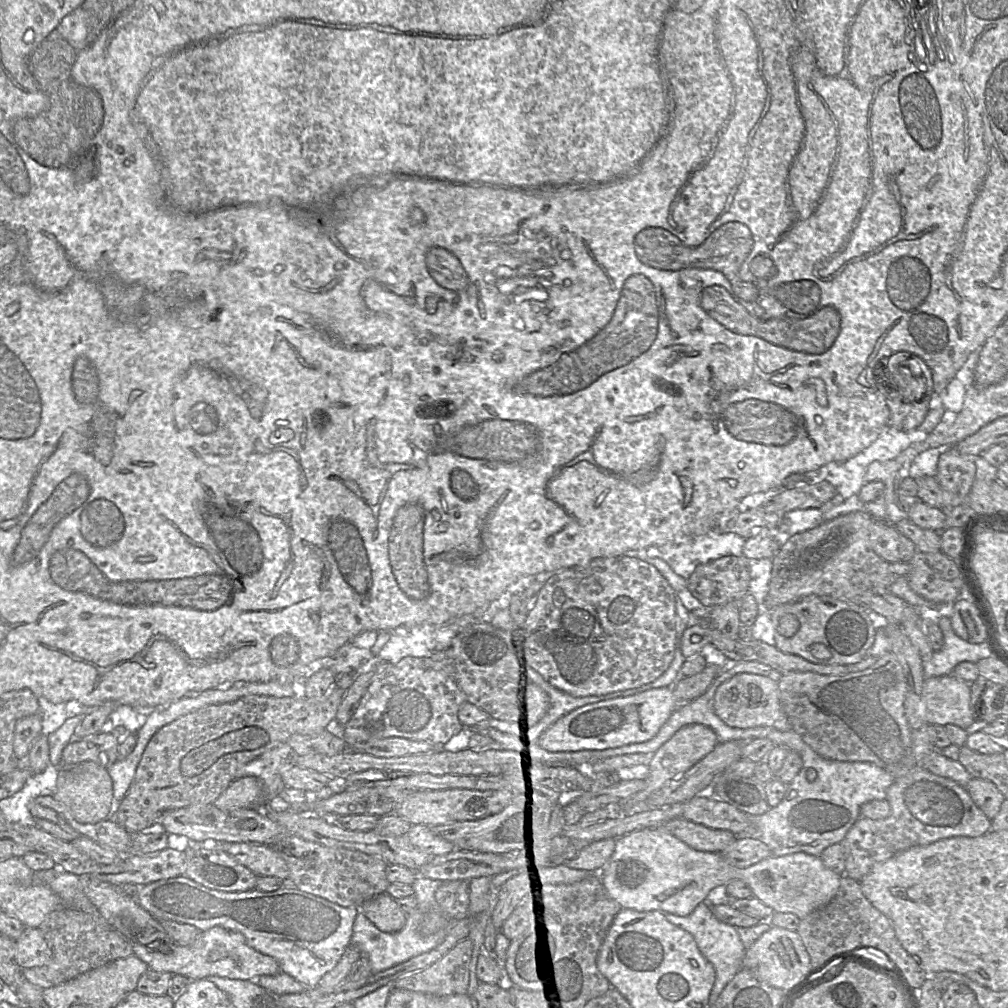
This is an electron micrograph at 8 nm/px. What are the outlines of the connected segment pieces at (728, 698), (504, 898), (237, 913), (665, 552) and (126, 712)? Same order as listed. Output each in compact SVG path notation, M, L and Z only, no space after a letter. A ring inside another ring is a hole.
M739 673L726 680L714 693L713 710L726 725L733 728L771 726L780 731L791 729L779 699L778 682L766 676Z
M520 871L506 880L495 895L490 923L500 931L505 920L516 907L524 903L537 884L535 871Z
M185 875L140 886L137 902L157 920L195 926L200 932L214 926L240 932L247 944L274 958L280 971L306 988L313 988L340 960L353 934L358 907L343 907L324 898L283 886L275 891L221 891L205 887Z
M711 530L683 543L669 542L648 547L645 551L648 557L664 560L675 574L688 580L698 565L723 556L743 556L746 540L736 533Z
M118 705L103 723L101 731L111 733L116 726L123 726L125 733L117 736L118 742L121 743L128 735L137 734L145 724L147 716L155 710L154 707L134 708L129 705Z

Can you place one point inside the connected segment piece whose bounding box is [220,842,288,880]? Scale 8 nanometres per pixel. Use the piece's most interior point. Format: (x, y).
(262, 860)

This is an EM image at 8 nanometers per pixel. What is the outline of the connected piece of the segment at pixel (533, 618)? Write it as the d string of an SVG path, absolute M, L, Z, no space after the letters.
M601 557L590 561L585 566L562 569L547 577L538 593L534 607L527 615L521 628L522 655L540 679L573 697L604 695L651 683L668 669L674 658L676 648L675 596L676 592L654 566L635 557Z

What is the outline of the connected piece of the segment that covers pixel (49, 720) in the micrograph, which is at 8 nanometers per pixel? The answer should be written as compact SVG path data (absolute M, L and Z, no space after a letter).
M38 698L38 701L38 715L40 715L42 723L41 735L46 736L60 728L67 719L82 713L86 715L86 709L89 709L77 700L59 704L53 704L44 698Z

